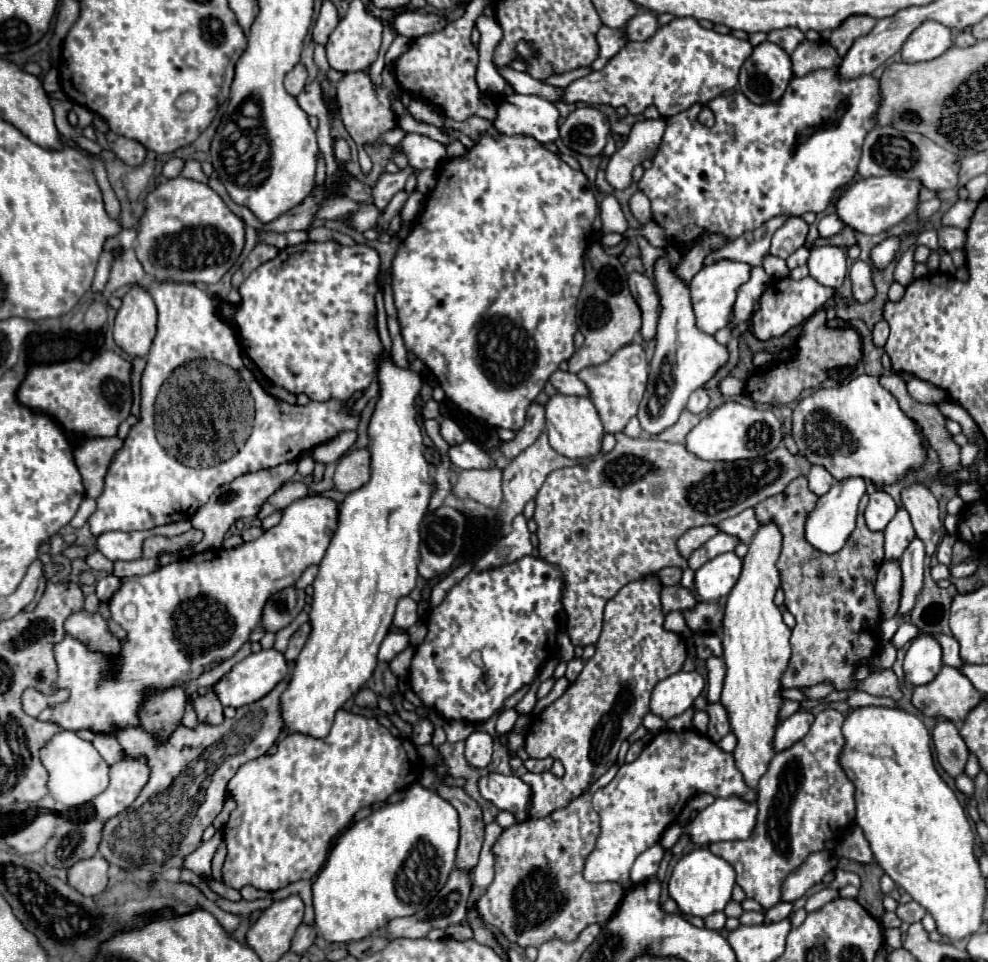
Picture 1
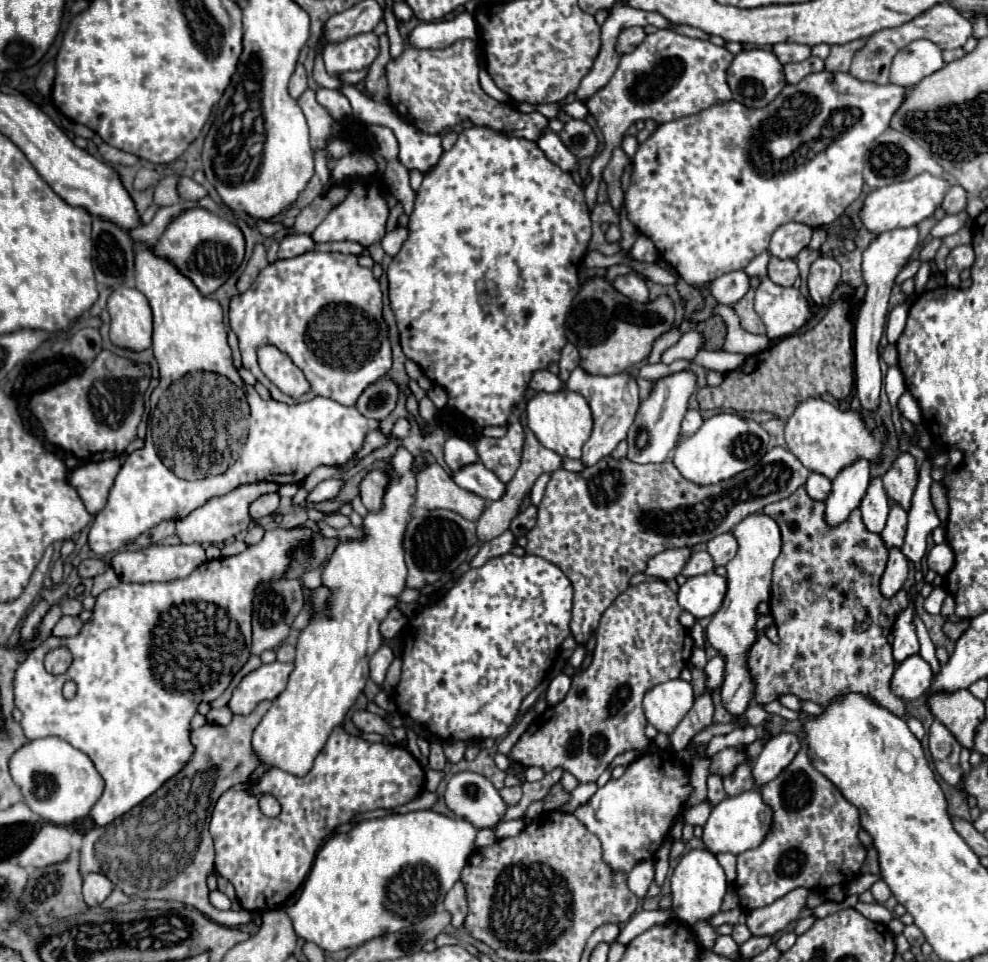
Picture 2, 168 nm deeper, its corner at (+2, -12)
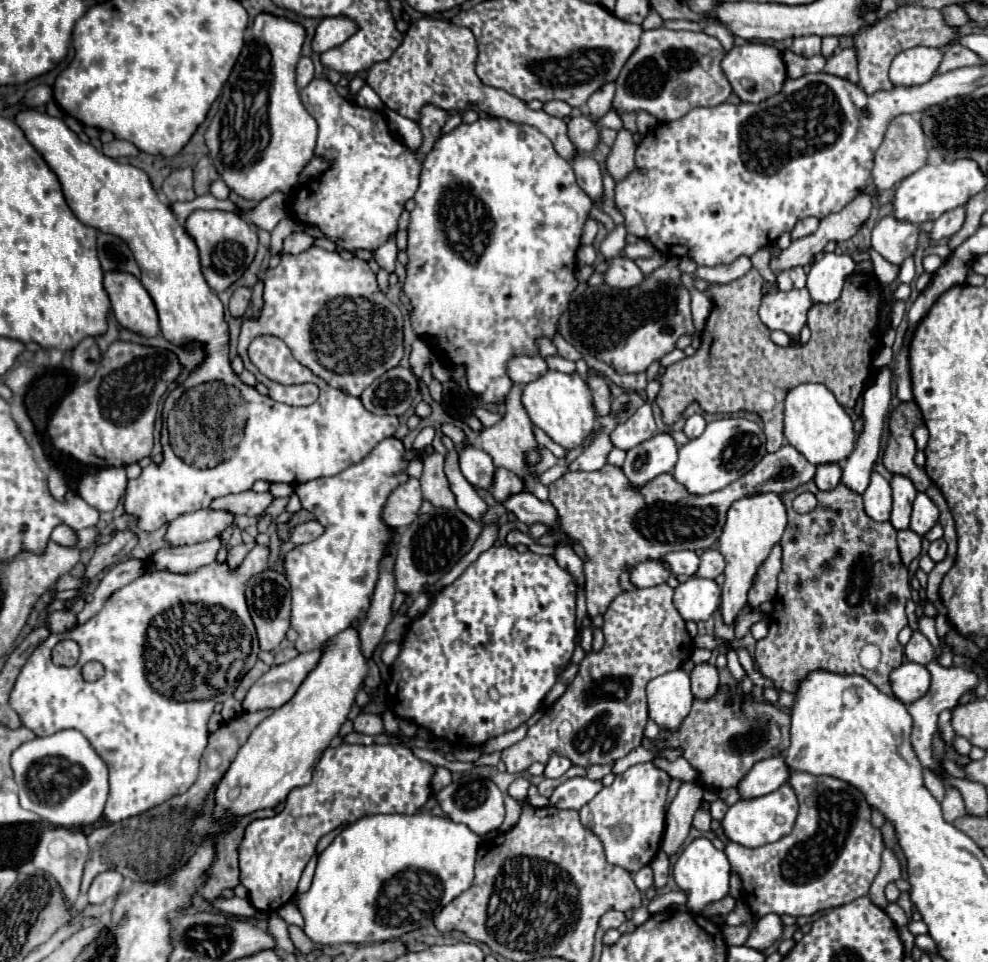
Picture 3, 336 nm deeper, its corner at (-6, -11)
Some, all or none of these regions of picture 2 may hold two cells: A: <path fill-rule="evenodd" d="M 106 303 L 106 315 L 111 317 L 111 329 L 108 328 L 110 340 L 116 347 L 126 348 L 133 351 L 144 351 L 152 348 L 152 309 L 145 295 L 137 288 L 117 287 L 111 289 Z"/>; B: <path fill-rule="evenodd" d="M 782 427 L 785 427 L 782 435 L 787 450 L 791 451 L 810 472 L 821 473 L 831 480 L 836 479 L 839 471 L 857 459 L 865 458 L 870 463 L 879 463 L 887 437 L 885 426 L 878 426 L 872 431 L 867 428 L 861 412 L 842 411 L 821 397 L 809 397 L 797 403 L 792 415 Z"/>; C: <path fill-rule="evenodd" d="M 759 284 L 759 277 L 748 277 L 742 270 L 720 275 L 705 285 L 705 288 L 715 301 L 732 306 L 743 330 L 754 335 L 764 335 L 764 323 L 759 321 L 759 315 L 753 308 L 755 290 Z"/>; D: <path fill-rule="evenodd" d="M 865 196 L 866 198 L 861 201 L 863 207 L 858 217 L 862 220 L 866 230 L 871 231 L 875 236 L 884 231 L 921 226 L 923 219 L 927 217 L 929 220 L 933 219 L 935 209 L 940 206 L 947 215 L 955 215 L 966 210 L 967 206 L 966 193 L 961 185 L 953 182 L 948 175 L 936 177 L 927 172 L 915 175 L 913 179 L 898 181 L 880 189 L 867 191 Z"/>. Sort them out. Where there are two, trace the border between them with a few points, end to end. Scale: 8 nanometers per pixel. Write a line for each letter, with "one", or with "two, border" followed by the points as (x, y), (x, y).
A: one
B: one
C: two, border (750, 277), (748, 288), (744, 295), (731, 305)
D: two, border (953, 182), (944, 194), (942, 203), (939, 205)

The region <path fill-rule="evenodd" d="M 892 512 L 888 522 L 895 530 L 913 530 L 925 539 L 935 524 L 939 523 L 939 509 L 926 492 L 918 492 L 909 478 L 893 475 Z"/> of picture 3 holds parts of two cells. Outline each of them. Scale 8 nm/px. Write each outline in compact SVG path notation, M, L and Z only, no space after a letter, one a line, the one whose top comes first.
M893 475L890 485L892 488L892 512L888 522L898 531L910 529L913 501L915 501L918 491L909 478L901 475Z
M918 492L913 501L910 530L913 530L917 537L925 539L931 528L938 523L939 509L926 492Z

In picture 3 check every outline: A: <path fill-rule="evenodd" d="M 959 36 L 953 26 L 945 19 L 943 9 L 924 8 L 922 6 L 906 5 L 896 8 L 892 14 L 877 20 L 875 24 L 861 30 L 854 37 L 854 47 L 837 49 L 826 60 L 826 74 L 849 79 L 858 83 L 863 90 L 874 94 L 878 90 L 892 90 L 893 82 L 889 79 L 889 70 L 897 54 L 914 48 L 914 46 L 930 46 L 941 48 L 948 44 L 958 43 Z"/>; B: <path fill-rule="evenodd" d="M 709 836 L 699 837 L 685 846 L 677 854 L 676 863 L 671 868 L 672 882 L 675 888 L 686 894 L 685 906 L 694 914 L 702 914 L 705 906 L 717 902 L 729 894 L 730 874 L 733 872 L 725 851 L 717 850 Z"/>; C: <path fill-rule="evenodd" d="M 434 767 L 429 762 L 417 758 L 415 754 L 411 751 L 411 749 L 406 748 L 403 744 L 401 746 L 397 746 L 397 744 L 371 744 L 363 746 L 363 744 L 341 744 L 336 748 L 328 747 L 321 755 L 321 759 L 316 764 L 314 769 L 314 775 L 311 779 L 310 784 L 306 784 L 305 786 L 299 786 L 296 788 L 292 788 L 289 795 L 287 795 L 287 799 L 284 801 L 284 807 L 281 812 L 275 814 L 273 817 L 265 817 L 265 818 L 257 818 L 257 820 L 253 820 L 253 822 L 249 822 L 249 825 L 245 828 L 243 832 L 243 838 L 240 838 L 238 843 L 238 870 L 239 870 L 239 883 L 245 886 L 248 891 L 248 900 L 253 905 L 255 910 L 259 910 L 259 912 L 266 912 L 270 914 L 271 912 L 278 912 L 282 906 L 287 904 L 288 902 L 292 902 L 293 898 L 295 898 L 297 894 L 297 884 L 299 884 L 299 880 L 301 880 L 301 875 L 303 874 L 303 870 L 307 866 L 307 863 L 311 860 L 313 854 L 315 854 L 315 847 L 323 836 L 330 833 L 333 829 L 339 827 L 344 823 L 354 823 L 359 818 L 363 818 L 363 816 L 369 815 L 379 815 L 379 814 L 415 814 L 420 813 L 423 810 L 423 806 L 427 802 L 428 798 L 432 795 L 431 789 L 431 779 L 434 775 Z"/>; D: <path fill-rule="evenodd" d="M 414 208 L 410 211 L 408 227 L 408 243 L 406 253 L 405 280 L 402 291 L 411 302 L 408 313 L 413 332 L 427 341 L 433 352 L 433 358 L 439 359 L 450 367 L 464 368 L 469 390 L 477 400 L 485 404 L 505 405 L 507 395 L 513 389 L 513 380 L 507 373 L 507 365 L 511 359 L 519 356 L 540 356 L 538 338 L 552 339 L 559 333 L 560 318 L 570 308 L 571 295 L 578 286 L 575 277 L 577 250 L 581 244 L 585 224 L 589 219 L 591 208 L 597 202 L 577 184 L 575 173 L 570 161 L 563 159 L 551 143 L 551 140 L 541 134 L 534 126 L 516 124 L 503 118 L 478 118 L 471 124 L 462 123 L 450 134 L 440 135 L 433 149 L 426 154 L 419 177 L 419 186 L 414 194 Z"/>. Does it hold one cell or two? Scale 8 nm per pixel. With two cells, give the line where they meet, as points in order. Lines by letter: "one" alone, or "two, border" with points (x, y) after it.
A: two, border (854, 47), (857, 59), (858, 83)
B: one
C: one
D: one

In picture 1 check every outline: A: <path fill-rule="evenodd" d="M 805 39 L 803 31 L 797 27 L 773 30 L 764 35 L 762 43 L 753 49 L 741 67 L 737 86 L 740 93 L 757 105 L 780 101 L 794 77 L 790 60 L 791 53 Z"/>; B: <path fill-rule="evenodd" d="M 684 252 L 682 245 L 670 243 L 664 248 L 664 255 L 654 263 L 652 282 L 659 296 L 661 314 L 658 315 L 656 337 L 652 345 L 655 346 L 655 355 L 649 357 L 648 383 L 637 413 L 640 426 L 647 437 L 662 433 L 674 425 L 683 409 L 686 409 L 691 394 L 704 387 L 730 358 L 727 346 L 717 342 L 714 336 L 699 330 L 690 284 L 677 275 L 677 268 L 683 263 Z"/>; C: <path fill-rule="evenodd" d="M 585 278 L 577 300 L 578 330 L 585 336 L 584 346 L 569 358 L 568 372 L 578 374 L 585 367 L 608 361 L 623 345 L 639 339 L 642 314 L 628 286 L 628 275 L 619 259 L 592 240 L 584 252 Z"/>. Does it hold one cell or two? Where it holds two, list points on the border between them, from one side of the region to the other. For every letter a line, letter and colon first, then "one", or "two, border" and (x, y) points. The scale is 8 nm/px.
A: two, border (764, 39), (768, 39), (780, 46), (789, 56)
B: one
C: one

